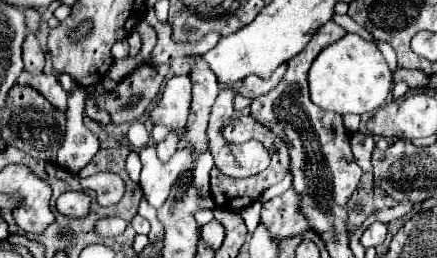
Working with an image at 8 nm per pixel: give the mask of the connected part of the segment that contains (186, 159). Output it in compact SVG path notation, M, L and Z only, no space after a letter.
M144 146L140 150L140 160L142 160L140 186L144 190L146 200L154 208L160 208L166 202L170 194L170 186L176 180L176 176L184 172L184 168L192 168L196 164L196 156L192 156L192 148L176 150L170 162L162 164L156 156L154 146Z

